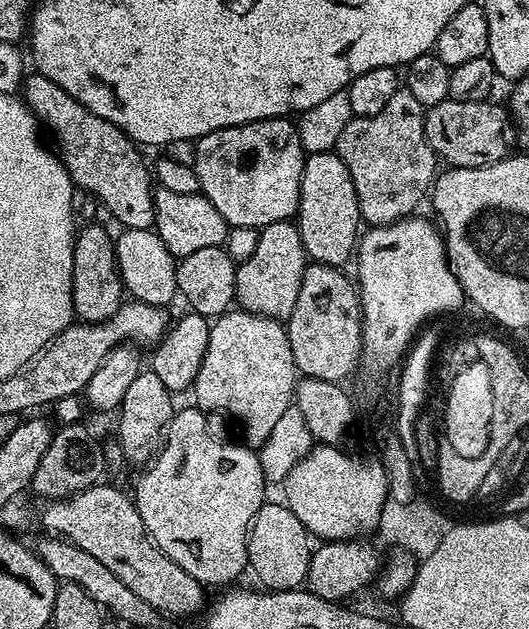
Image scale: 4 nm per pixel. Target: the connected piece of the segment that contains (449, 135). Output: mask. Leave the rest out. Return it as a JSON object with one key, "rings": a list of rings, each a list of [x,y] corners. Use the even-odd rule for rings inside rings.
{"rings":[[[447,99],[424,111],[425,138],[442,163],[447,162],[448,167],[481,167],[508,155],[509,140],[513,138],[510,113],[494,102]]]}

